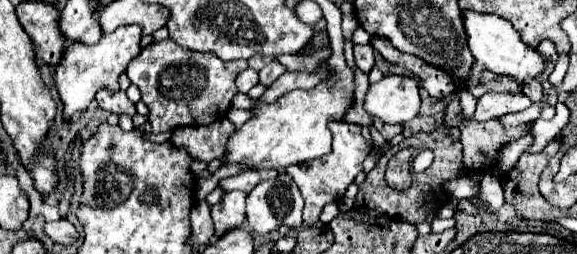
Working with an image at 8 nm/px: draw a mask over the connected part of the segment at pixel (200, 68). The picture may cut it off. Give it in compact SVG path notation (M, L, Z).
M162 40L162 42L152 42L146 46L126 68L126 74L132 84L136 84L142 92L142 102L150 110L150 126L154 134L162 132L172 132L182 126L202 126L202 124L212 124L218 118L224 118L232 106L232 98L238 94L236 88L236 76L246 70L248 64L246 60L230 60L224 62L214 54L200 54L188 48L182 48L174 44L172 40Z

